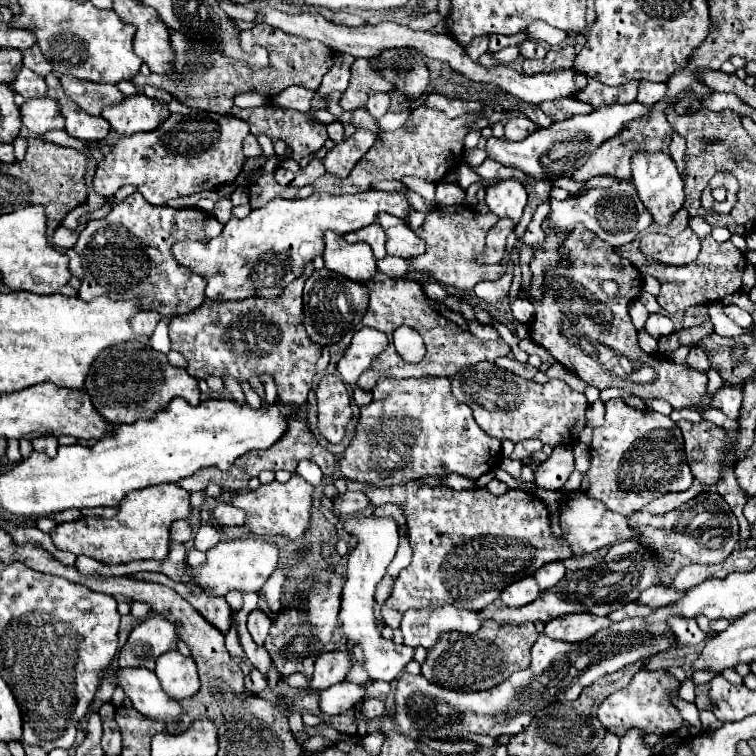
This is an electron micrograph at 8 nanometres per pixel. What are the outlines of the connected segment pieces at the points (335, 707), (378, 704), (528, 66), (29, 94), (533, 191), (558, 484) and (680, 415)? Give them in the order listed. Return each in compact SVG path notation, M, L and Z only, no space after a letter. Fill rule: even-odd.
M340 682L340 684L330 686L318 694L318 708L322 714L328 714L328 716L344 714L346 710L354 708L356 702L364 696L366 696L366 692L360 684Z
M368 698L364 704L362 704L362 714L364 716L368 716L370 720L374 720L374 718L380 718L380 716L384 716L384 712L386 712L386 708L384 708L384 702L382 700L378 700L378 698Z
M562 46L558 50L548 50L546 56L540 60L524 60L524 74L538 74L546 70L566 68L574 64L574 58L576 58L574 46Z
M22 68L18 72L18 76L14 78L14 82L10 84L10 88L18 94L22 94L26 100L28 98L38 98L38 96L44 96L46 94L46 82L42 76L30 72L28 68Z
M518 170L518 174L514 174L514 178L520 178L522 184L524 184L524 188L526 188L526 192L528 192L528 204L526 204L526 208L524 208L524 214L522 214L520 222L518 222L516 228L514 228L514 234L516 234L518 242L520 242L520 238L522 238L524 232L526 232L526 226L528 226L530 220L532 220L532 214L534 214L538 202L544 202L544 200L548 198L548 194L550 194L550 190L552 190L552 182L550 182L550 180L544 180L544 178L542 178L542 180L536 180L534 176L528 176L528 174L524 174L522 170Z
M556 446L554 452L536 470L534 484L542 490L560 490L574 470L574 456L570 446Z
M684 408L684 410L672 410L670 418L672 418L674 422L678 422L678 420L698 422L698 420L702 420L702 414L700 414L700 410L696 410L696 408Z

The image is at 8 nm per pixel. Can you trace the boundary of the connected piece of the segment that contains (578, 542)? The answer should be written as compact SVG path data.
M584 492L578 494L576 498L566 498L562 502L560 526L562 526L564 538L570 542L570 548L574 550L576 556L584 554L584 552L594 552L594 550L604 548L604 546L618 544L618 542L634 538L638 534L634 528L628 526L628 518L626 516L610 512L600 500L594 500L594 498L586 496Z

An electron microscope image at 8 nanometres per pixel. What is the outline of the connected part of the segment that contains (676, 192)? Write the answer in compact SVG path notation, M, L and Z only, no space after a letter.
M636 150L632 154L632 182L638 190L640 200L652 212L654 220L660 224L668 224L672 214L678 212L684 204L684 180L668 152L644 152Z

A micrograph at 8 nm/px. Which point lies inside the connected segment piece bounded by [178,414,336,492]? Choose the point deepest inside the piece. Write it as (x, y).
(298, 443)

